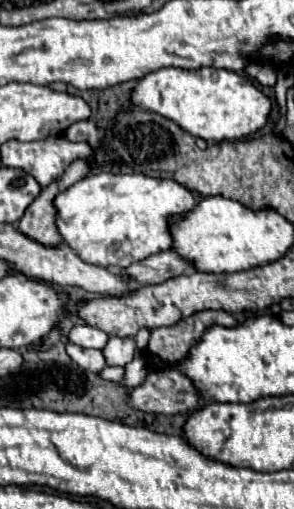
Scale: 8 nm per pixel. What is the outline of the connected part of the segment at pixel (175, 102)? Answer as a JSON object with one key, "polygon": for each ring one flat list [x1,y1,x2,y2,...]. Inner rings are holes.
{"polygon":[[166,67,152,71,130,91,130,105,160,113,192,137,200,137,204,141,240,139,262,129,270,113,270,99,256,89,246,75,216,67,200,67,194,71]]}

